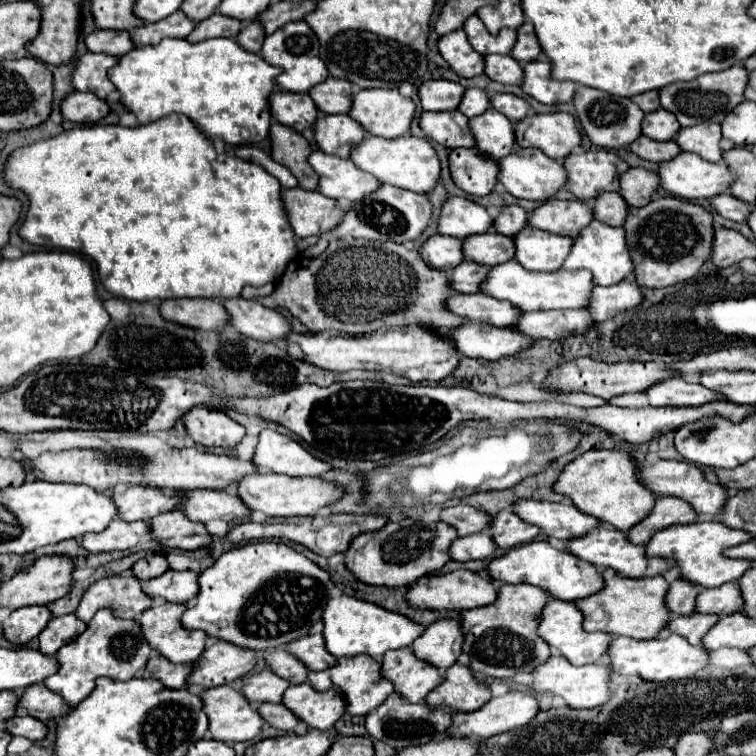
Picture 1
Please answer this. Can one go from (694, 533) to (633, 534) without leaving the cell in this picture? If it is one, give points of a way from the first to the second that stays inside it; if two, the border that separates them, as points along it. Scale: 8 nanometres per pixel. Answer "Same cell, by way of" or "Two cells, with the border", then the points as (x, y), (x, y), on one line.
Two cells, with the border (645, 546), (646, 543), (648, 543), (648, 541), (658, 531), (661, 531), (662, 529), (667, 529), (672, 525), (689, 525), (690, 523), (697, 522)

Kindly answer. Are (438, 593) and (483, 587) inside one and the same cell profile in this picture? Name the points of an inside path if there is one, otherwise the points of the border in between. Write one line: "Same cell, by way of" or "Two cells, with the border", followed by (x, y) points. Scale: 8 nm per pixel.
Same cell, by way of (441, 588), (473, 593)

